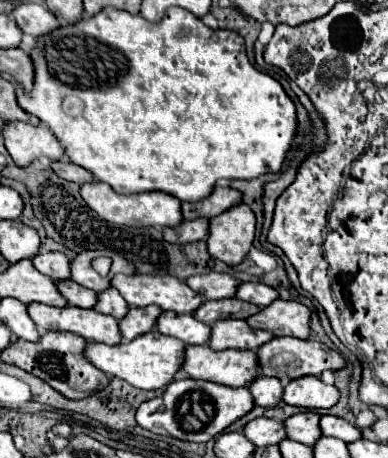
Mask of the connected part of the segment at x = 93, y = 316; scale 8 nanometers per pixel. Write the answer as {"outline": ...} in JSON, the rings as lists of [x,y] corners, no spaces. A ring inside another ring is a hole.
{"outline":[[[29,304],[27,310],[39,332],[73,332],[83,336],[87,342],[101,342],[111,346],[123,342],[119,322],[113,316],[85,308],[53,308],[45,304]]]}

